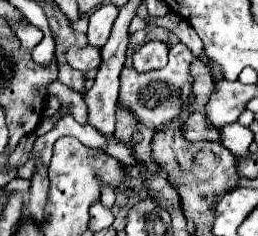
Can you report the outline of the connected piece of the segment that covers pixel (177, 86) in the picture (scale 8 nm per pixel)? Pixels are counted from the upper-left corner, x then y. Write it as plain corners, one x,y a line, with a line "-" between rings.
178,43
178,45
170,47
170,61
164,69
138,73
136,69
124,67
120,73
120,101
122,101
122,105
128,107
134,113
134,117
138,117
148,127
158,127
162,123
172,121
190,103
192,85
194,85
194,77
190,75
190,65
194,59
196,57
192,55
192,51
186,45

